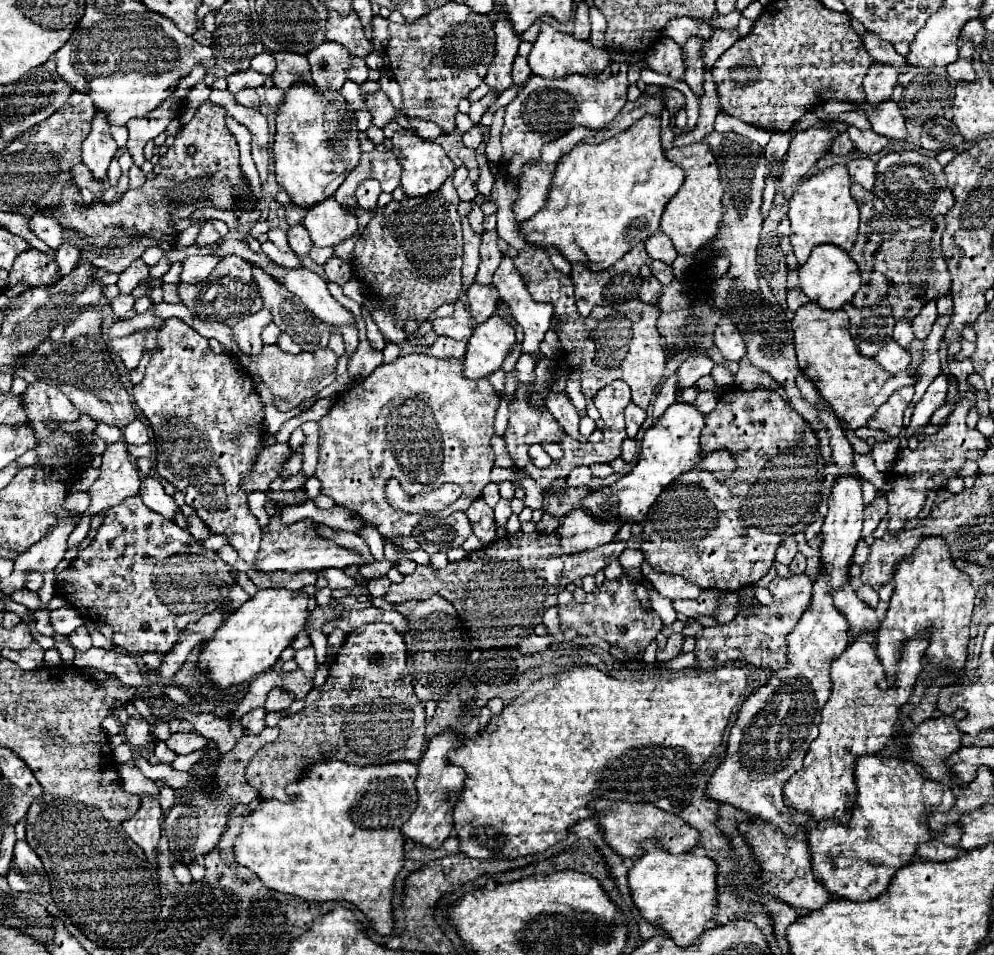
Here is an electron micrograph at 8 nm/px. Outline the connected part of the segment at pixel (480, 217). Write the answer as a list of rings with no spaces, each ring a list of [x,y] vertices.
[[[474,204],[472,206],[472,212],[468,214],[468,220],[474,232],[477,234],[483,233],[483,220],[484,220],[484,213],[480,208],[480,204]]]

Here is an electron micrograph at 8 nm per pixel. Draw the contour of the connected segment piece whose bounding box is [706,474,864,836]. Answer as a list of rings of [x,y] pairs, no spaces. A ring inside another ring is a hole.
[[[844,474],[836,480],[832,494],[828,498],[828,514],[824,518],[822,526],[822,546],[820,546],[820,574],[814,580],[812,588],[812,600],[808,610],[802,614],[800,622],[794,626],[794,630],[788,634],[788,666],[774,672],[772,678],[754,690],[742,704],[738,720],[730,732],[728,750],[722,760],[722,764],[714,770],[712,778],[708,780],[706,794],[714,802],[730,804],[738,810],[744,810],[750,816],[762,818],[770,824],[780,826],[788,836],[794,836],[798,826],[792,822],[792,816],[782,800],[782,786],[784,782],[802,766],[804,754],[810,746],[810,742],[818,736],[818,724],[820,724],[820,710],[824,708],[828,694],[830,694],[830,664],[836,656],[840,656],[848,646],[848,622],[840,608],[836,608],[832,600],[832,592],[842,590],[844,584],[850,580],[850,566],[852,556],[856,550],[858,540],[862,538],[862,520],[864,520],[864,500],[862,500],[862,480],[858,476]]]

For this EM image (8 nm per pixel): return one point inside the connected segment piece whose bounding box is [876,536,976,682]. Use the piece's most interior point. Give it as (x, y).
(929, 590)

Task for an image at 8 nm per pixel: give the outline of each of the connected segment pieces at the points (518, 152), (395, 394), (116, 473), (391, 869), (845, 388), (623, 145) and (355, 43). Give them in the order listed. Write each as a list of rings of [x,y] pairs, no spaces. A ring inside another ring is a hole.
[[[626,74],[610,76],[604,82],[584,76],[548,82],[544,78],[532,76],[526,86],[516,94],[516,98],[506,106],[502,128],[502,166],[506,168],[506,172],[516,178],[516,174],[520,174],[520,166],[540,158],[542,146],[562,136],[568,128],[584,126],[590,130],[602,130],[604,126],[608,126],[608,122],[612,122],[626,104],[628,86],[630,82]]]
[[[408,354],[404,360],[394,360],[390,364],[378,366],[368,378],[356,380],[352,390],[336,398],[330,412],[318,422],[318,466],[316,478],[320,480],[320,492],[330,496],[338,506],[348,508],[362,520],[374,524],[384,538],[410,536],[414,530],[414,520],[418,522],[422,514],[408,514],[392,510],[386,502],[384,486],[386,480],[396,478],[408,496],[416,496],[434,490],[446,482],[462,486],[462,496],[442,510],[448,516],[458,510],[468,510],[468,506],[482,496],[484,486],[490,482],[490,470],[494,466],[494,452],[490,438],[494,436],[494,414],[500,404],[500,394],[492,388],[488,378],[466,380],[462,374],[460,360],[438,360],[426,354]]]
[[[122,436],[116,444],[110,444],[110,446],[106,448],[106,452],[104,452],[104,464],[102,464],[102,468],[100,468],[100,476],[98,476],[98,480],[96,480],[96,482],[90,486],[90,490],[88,490],[88,492],[90,492],[90,506],[88,506],[88,510],[84,512],[84,518],[78,522],[76,530],[72,532],[72,538],[68,538],[68,540],[70,540],[70,542],[68,542],[70,548],[72,548],[72,546],[78,546],[78,544],[88,536],[92,518],[94,518],[96,514],[102,514],[102,512],[110,510],[112,506],[120,504],[124,498],[128,498],[128,496],[132,496],[132,494],[138,492],[138,488],[140,488],[140,474],[138,474],[134,462],[128,458],[124,442],[126,442],[126,440],[124,436]]]
[[[322,760],[322,762],[312,762],[304,772],[302,776],[298,778],[298,782],[292,782],[288,784],[288,790],[294,790],[294,798],[288,800],[288,802],[280,802],[280,800],[272,800],[272,798],[262,798],[260,800],[260,806],[254,808],[242,822],[242,830],[240,834],[236,836],[234,840],[234,860],[240,864],[240,866],[246,866],[248,870],[252,870],[252,874],[256,874],[264,886],[268,886],[270,890],[276,890],[276,892],[282,892],[282,894],[294,894],[294,896],[300,896],[304,900],[310,900],[310,902],[328,902],[328,900],[344,900],[344,902],[350,902],[354,904],[360,912],[366,914],[366,918],[370,920],[370,926],[380,934],[380,936],[390,936],[394,934],[394,920],[392,920],[392,884],[394,884],[394,878],[396,874],[400,872],[402,864],[404,864],[404,838],[400,834],[400,826],[402,826],[402,818],[410,818],[412,810],[416,808],[416,802],[414,802],[414,794],[416,792],[416,776],[418,776],[418,770],[414,764],[404,764],[404,762],[398,762],[398,764],[384,764],[384,766],[366,766],[366,768],[360,768],[360,766],[352,766],[352,764],[344,764],[344,762],[338,762],[338,760]]]
[[[816,304],[798,308],[792,320],[794,348],[800,370],[808,376],[808,380],[814,382],[814,386],[830,402],[834,412],[840,414],[852,430],[858,430],[876,412],[880,402],[884,402],[894,390],[902,386],[914,386],[918,380],[918,372],[900,370],[898,374],[888,374],[874,358],[866,358],[858,352],[848,326],[848,314],[844,310],[826,312]]]
[[[644,116],[640,118],[638,122],[634,122],[628,130],[616,134],[614,138],[602,142],[602,144],[580,144],[576,148],[572,148],[570,154],[564,154],[554,170],[554,176],[552,176],[552,182],[550,182],[550,190],[548,190],[548,200],[544,204],[544,208],[540,212],[536,212],[532,218],[524,220],[518,228],[520,228],[520,234],[522,238],[530,244],[530,246],[536,246],[536,248],[548,248],[548,246],[554,246],[568,262],[582,262],[586,264],[590,270],[606,270],[610,268],[616,260],[620,260],[626,252],[630,252],[638,242],[644,242],[648,236],[652,236],[658,226],[660,226],[660,216],[666,208],[666,204],[672,200],[672,196],[680,190],[684,182],[684,170],[676,164],[672,164],[670,160],[664,158],[664,148],[662,148],[662,142],[660,142],[660,118],[654,118],[654,116]]]
[[[330,12],[324,26],[324,40],[344,46],[352,56],[364,58],[370,54],[370,42],[364,38],[360,18],[354,12],[348,18]]]

